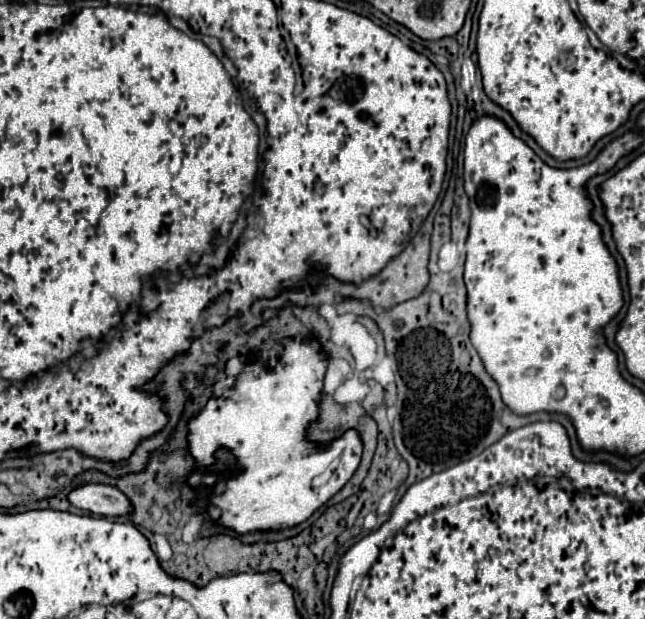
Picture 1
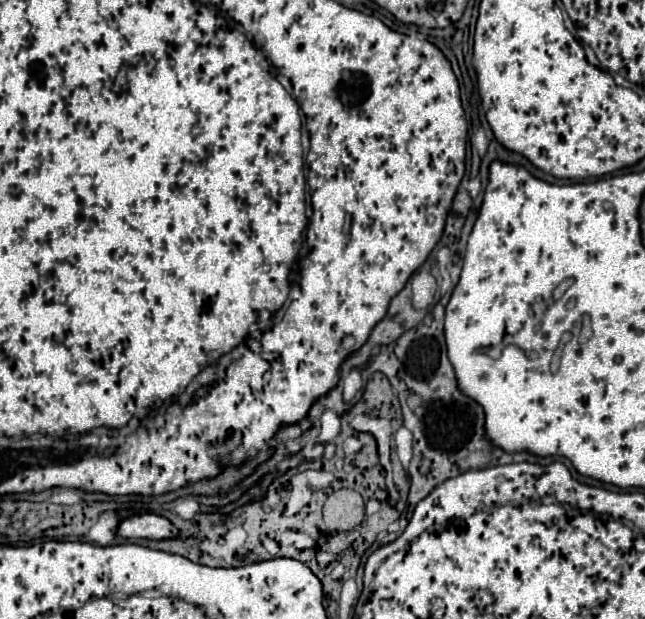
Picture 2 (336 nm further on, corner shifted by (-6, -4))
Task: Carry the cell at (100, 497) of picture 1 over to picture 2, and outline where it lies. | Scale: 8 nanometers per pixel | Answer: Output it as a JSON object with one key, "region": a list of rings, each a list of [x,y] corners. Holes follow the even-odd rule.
{"region":[[[144,512],[128,516],[120,522],[118,534],[122,538],[152,538],[152,540],[164,540],[178,536],[178,528],[166,520],[164,516]]]}

